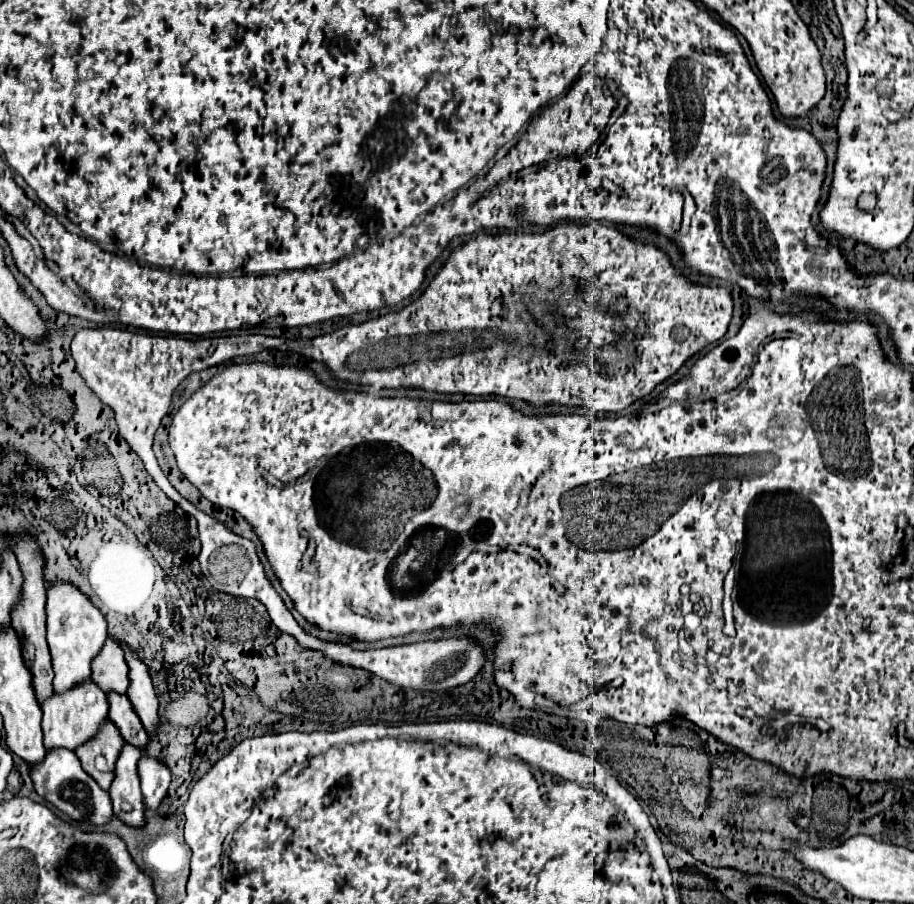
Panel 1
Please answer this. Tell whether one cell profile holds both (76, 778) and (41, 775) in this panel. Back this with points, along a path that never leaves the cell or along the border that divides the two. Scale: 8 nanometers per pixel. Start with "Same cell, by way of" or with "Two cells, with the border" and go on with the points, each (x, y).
Same cell, by way of (54, 760)

